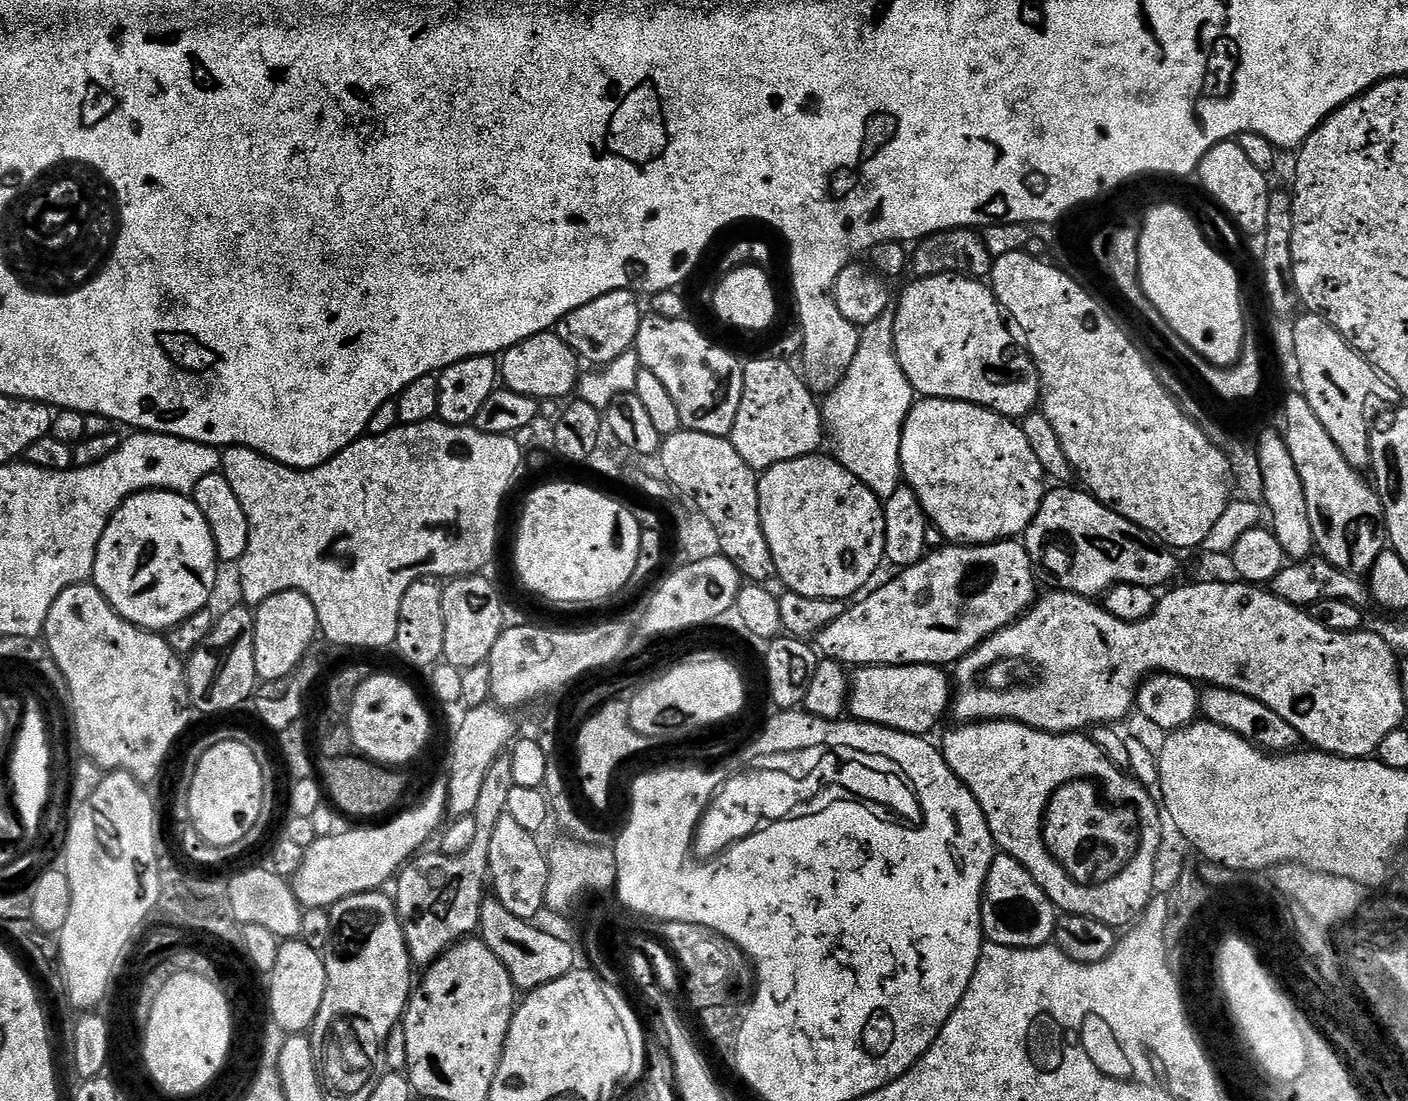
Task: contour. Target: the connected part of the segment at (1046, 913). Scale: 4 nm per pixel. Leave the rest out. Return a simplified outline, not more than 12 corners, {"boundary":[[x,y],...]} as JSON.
{"boundary":[[1013,856],[986,874],[987,943],[1043,948],[1058,909]]}

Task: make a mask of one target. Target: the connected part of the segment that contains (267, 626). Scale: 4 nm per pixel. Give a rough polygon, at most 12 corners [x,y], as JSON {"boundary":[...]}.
{"boundary":[[283,592],[255,605],[254,666],[286,678],[318,640],[314,602]]}

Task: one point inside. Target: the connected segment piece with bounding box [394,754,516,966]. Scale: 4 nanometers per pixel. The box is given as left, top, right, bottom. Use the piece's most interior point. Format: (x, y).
(439, 897)

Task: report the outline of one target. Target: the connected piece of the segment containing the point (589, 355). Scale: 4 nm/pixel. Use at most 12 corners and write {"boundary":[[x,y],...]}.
{"boundary":[[623,288],[557,322],[592,366],[633,351],[641,297]]}

